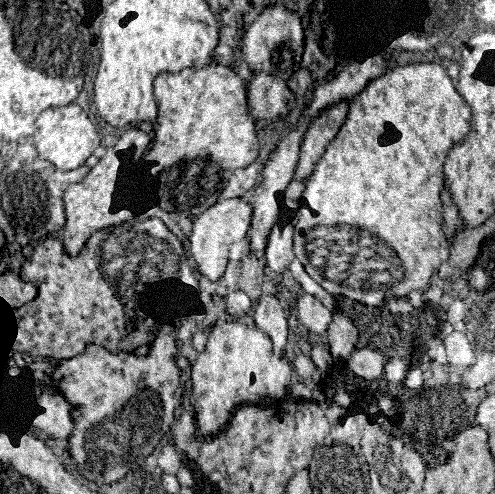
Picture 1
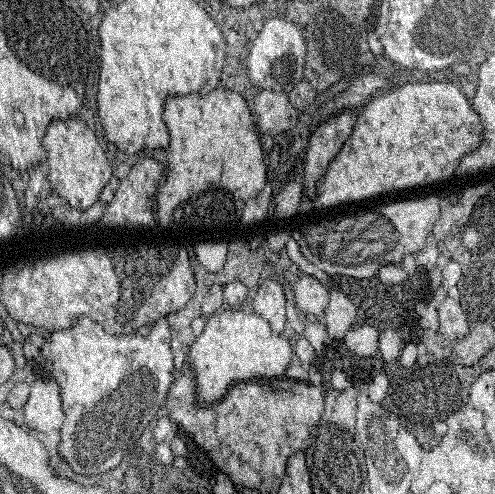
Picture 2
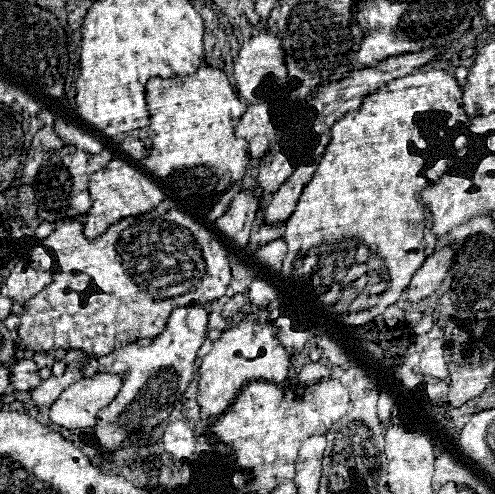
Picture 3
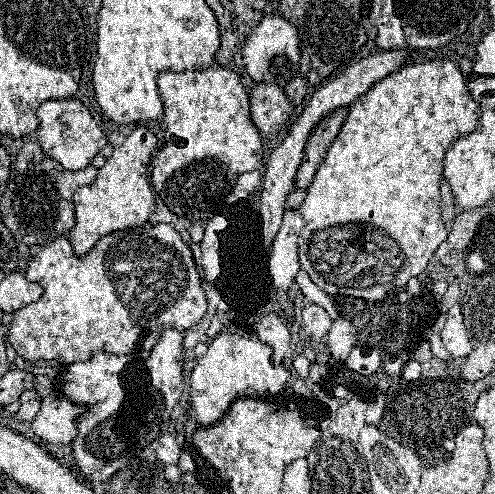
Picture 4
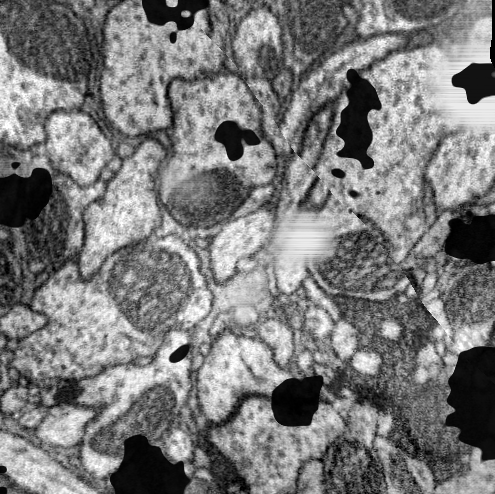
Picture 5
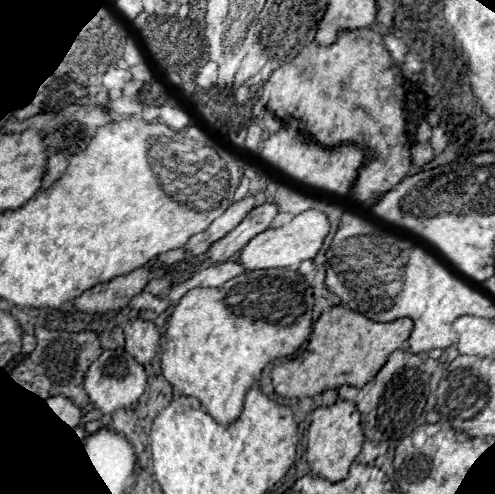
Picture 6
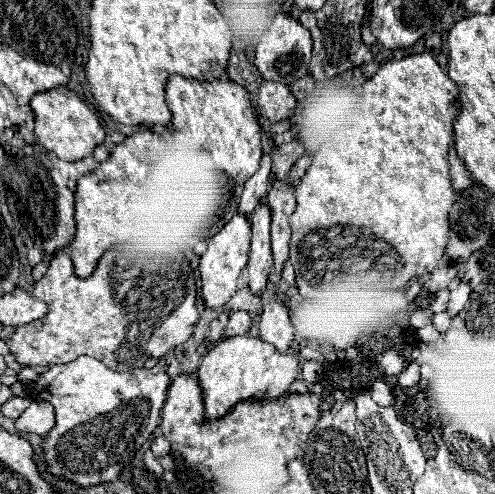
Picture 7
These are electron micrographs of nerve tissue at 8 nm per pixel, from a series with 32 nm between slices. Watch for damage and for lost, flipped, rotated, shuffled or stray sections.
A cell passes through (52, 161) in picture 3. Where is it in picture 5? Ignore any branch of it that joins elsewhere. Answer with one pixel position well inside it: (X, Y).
(55, 222)

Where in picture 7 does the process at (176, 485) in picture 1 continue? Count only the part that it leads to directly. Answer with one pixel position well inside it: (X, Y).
(151, 462)

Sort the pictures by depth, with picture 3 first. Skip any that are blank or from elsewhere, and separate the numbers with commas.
3, 5, 4, 1, 2, 6, 7

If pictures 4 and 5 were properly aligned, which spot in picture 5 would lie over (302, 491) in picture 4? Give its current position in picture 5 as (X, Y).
(317, 493)

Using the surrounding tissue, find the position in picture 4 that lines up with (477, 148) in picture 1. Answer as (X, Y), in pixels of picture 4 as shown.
(481, 137)

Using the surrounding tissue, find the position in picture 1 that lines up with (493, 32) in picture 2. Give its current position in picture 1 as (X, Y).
(474, 13)

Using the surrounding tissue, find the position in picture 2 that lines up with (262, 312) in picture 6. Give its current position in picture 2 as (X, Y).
(199, 206)

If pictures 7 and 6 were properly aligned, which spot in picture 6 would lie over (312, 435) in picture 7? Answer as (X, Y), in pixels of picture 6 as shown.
(290, 56)

